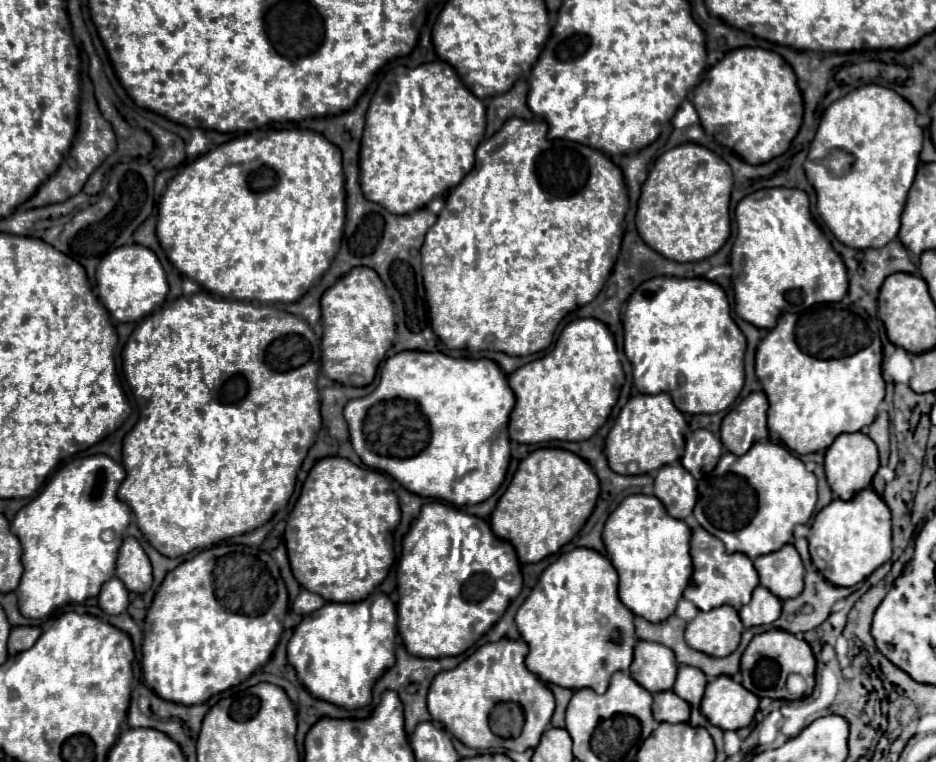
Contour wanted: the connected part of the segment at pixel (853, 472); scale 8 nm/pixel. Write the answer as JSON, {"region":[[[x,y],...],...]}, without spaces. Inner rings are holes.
{"region":[[[852,432],[852,434],[842,434],[834,444],[826,450],[826,478],[828,484],[832,486],[832,492],[840,500],[850,500],[856,496],[862,488],[868,488],[876,470],[878,470],[878,450],[876,444],[862,432]]]}

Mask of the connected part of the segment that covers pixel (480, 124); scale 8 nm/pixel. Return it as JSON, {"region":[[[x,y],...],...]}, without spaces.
{"region":[[[438,60],[418,68],[398,66],[388,72],[366,114],[366,128],[360,150],[360,186],[370,202],[382,204],[388,212],[410,214],[426,208],[434,198],[442,196],[472,170],[474,152],[486,130],[486,108],[458,78],[450,64]]]}

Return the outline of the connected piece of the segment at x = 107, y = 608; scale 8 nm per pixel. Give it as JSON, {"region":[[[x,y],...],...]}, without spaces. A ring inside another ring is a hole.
{"region":[[[110,578],[106,584],[102,584],[98,604],[106,614],[122,614],[128,608],[128,590],[118,578]]]}

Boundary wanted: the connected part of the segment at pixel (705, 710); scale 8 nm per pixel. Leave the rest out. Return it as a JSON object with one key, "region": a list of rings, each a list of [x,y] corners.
{"region":[[[718,676],[708,682],[702,698],[702,714],[720,730],[738,730],[750,726],[758,710],[758,698],[730,676]]]}

